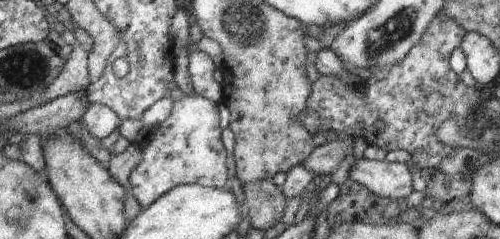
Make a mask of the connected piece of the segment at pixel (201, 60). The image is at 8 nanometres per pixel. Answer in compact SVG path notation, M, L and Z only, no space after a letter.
M194 47L190 49L187 60L194 92L211 102L222 105L225 90L213 79L213 72L218 66L210 59L210 56L195 50Z

